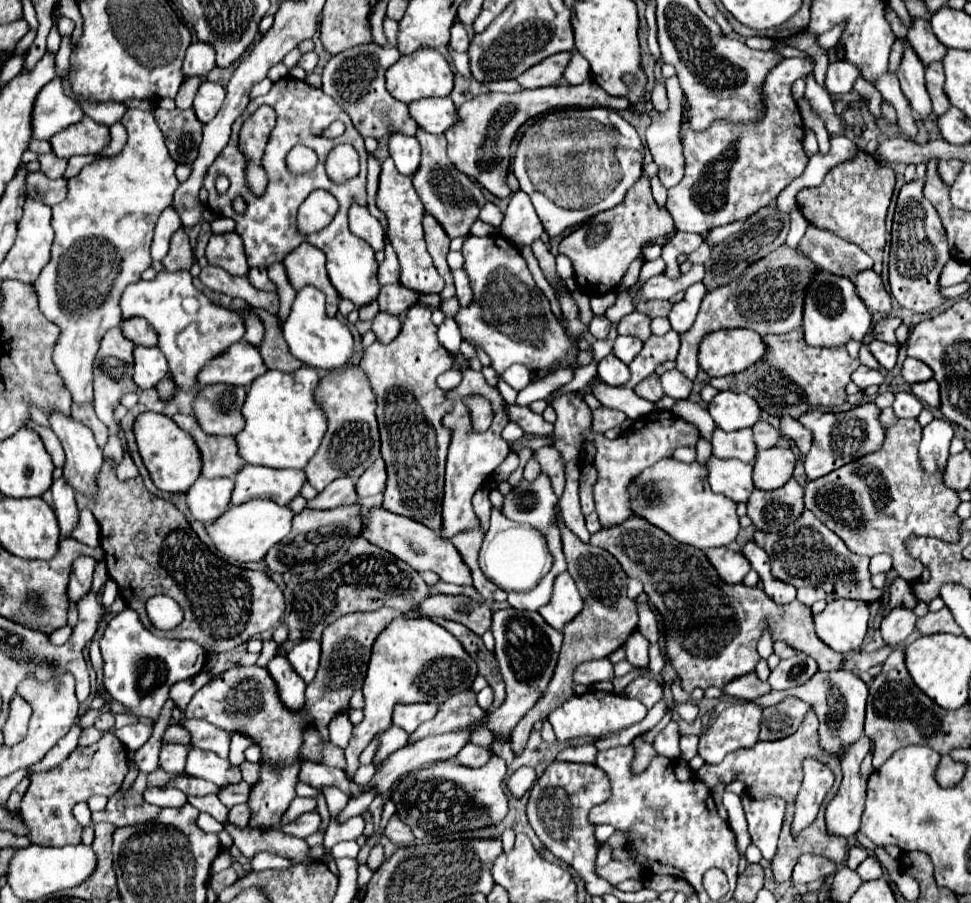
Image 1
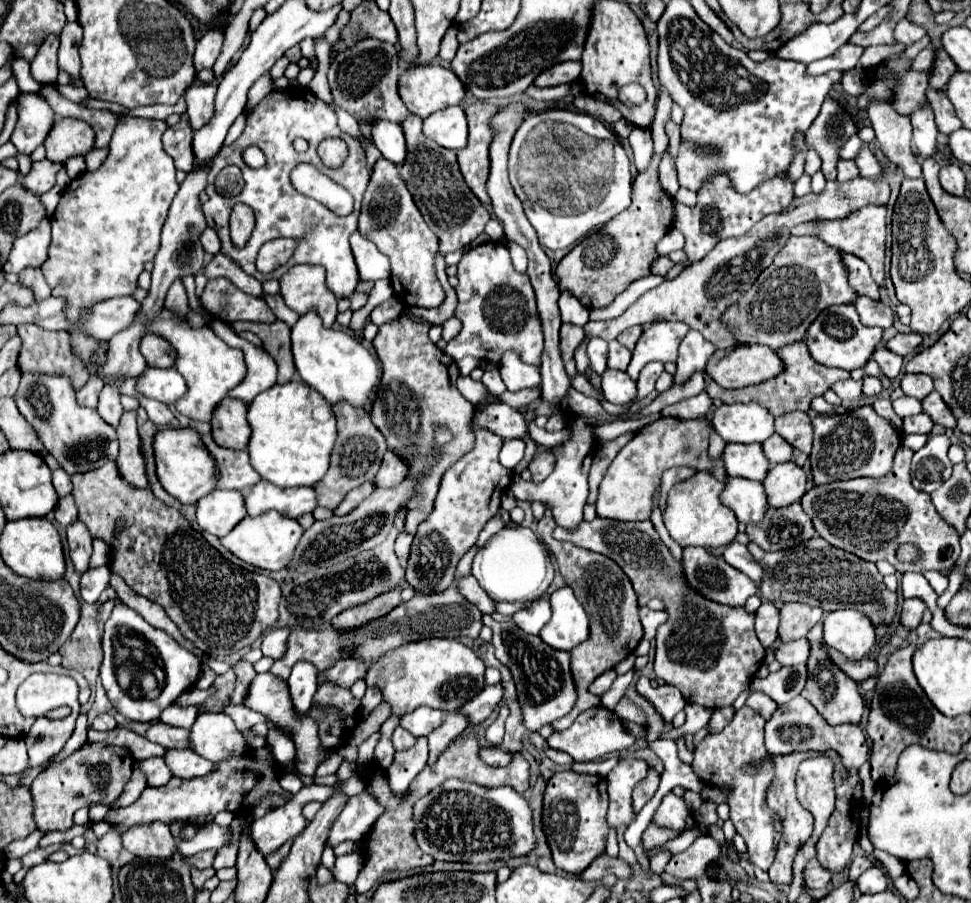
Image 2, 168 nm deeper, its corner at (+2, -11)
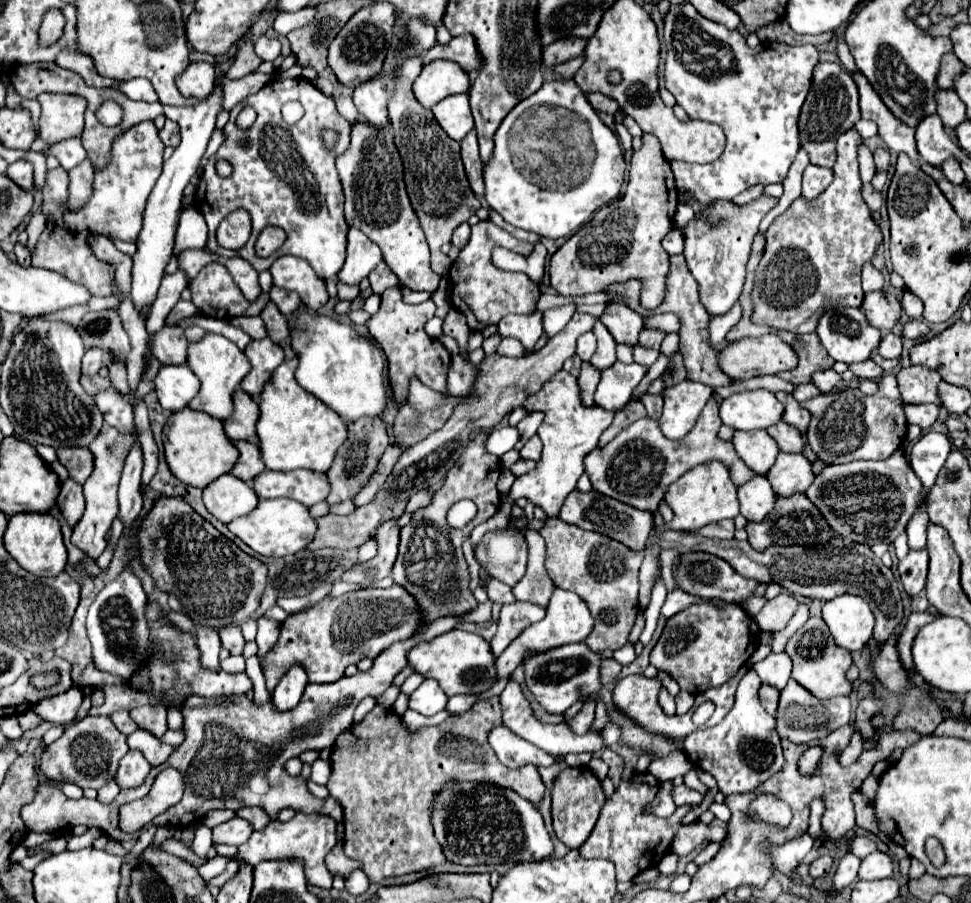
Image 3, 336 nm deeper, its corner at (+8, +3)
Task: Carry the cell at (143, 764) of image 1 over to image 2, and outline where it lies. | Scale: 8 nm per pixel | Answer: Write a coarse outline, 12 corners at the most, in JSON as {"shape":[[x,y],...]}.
{"shape":[[134,766],[132,778],[112,806],[128,806],[146,788],[146,774]]}

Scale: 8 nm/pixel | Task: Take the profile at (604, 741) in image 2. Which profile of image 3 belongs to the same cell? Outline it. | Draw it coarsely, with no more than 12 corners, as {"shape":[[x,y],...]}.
{"shape":[[518,683],[500,694],[504,724],[548,752],[566,754],[596,752],[598,734],[574,736],[566,724],[534,717]]}

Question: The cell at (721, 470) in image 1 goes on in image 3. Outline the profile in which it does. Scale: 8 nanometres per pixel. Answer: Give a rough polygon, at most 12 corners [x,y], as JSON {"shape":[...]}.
{"shape":[[766,476],[738,488],[740,514],[762,522],[774,508],[776,492]]}

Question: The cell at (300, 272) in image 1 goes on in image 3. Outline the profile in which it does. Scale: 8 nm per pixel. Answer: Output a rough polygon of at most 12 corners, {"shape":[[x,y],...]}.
{"shape":[[302,258],[270,266],[274,286],[298,292],[310,310],[328,302],[324,280]]}

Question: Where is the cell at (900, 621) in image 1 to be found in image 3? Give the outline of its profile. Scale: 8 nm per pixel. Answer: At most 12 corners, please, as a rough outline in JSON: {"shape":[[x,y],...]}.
{"shape":[[928,548],[910,550],[898,562],[908,596],[926,586]]}

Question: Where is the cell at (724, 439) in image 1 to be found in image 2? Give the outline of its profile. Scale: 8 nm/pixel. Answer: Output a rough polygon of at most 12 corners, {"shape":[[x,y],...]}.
{"shape":[[726,444],[728,476],[764,480],[760,444]]}

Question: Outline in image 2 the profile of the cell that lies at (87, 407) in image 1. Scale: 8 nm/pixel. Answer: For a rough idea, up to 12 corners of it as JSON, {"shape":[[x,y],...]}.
{"shape":[[90,378],[76,394],[80,406],[96,408],[102,378]]}

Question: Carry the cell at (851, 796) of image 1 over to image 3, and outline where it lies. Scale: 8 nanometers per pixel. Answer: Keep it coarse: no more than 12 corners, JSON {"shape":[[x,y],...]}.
{"shape":[[796,680],[780,692],[778,734],[818,740],[818,720],[850,722],[846,696],[818,700]]}

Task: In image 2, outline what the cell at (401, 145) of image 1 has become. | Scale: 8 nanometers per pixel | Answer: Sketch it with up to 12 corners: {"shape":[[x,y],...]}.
{"shape":[[376,122],[372,138],[386,160],[400,166],[406,160],[402,126]]}

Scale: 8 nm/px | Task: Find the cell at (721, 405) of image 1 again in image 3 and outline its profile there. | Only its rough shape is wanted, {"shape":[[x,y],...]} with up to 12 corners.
{"shape":[[768,390],[732,394],[720,418],[736,430],[770,428],[784,404]]}

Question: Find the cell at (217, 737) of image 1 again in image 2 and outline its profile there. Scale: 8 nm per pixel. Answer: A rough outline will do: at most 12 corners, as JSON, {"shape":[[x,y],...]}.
{"shape":[[164,722],[150,726],[150,742],[176,748],[190,748],[190,730]]}

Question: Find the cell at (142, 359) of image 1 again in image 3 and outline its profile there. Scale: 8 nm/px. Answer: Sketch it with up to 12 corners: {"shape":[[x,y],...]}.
{"shape":[[186,364],[162,366],[156,394],[164,410],[188,408],[200,380]]}

